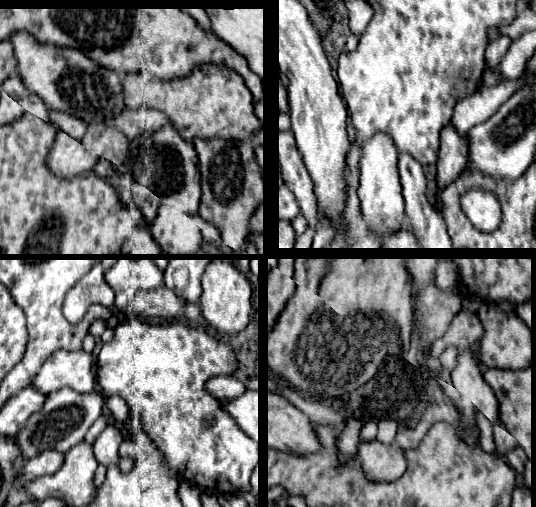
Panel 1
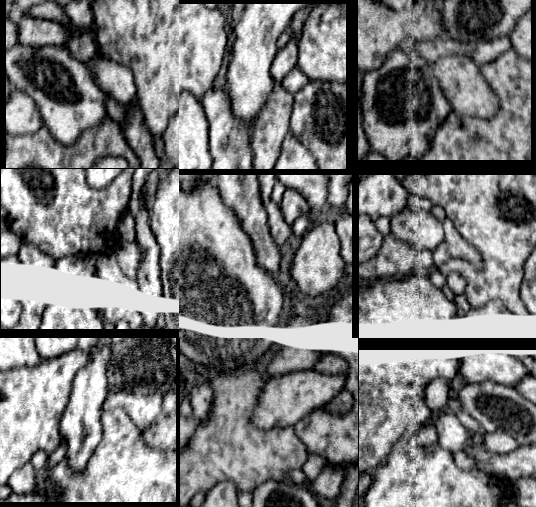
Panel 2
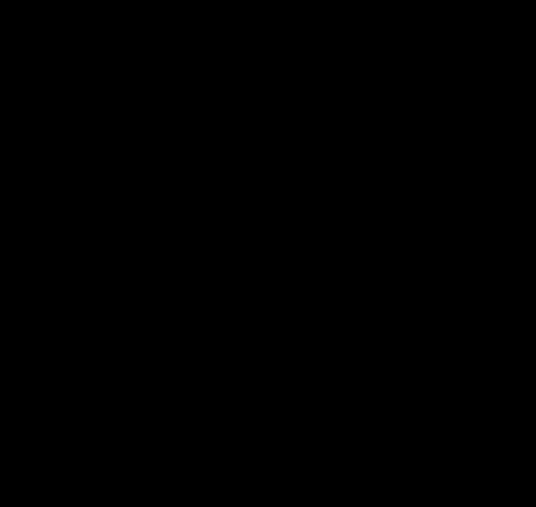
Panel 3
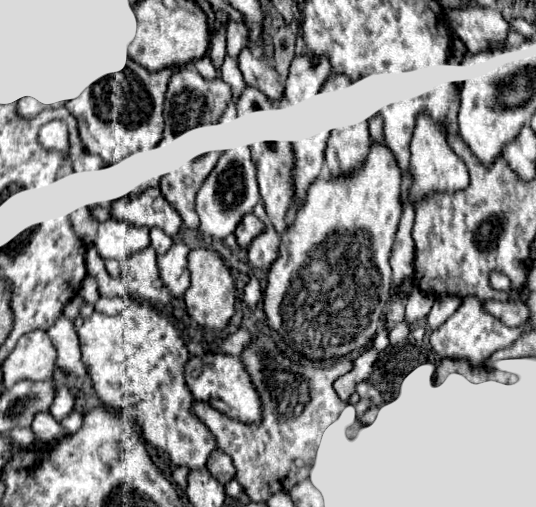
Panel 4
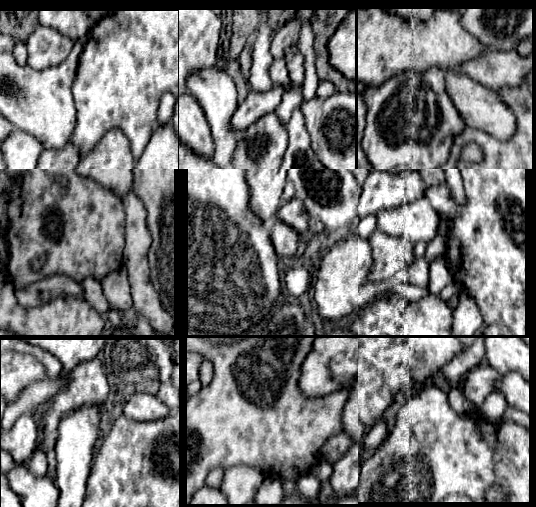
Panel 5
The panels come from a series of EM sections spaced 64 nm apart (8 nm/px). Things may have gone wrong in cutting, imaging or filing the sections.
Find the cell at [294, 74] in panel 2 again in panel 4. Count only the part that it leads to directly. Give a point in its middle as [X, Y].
[204, 66]

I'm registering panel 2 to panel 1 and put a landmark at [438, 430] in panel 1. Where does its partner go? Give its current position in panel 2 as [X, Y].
[115, 420]

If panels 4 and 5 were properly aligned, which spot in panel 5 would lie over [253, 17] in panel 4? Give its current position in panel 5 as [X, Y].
[273, 40]

